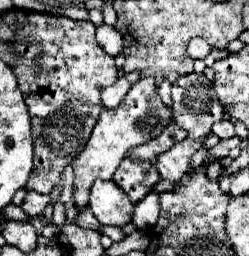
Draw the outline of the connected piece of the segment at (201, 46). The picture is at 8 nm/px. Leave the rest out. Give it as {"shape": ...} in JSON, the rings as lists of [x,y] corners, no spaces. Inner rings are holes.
{"shape":[[[192,38],[190,42],[188,42],[188,54],[190,54],[190,58],[206,58],[208,56],[208,52],[210,52],[210,44],[206,42],[206,40],[200,40],[200,38]]]}

